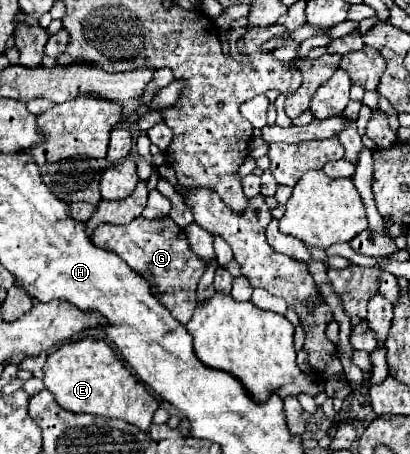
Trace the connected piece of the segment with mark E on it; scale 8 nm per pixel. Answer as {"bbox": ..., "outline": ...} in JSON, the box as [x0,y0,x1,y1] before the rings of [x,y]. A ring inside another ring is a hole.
{"bbox":[44,337,158,431],"outline":[[[94,337],[68,341],[50,353],[44,365],[44,385],[62,409],[124,419],[136,425],[140,431],[148,431],[154,411],[158,409],[158,401],[118,359],[114,349],[106,341]]]}

